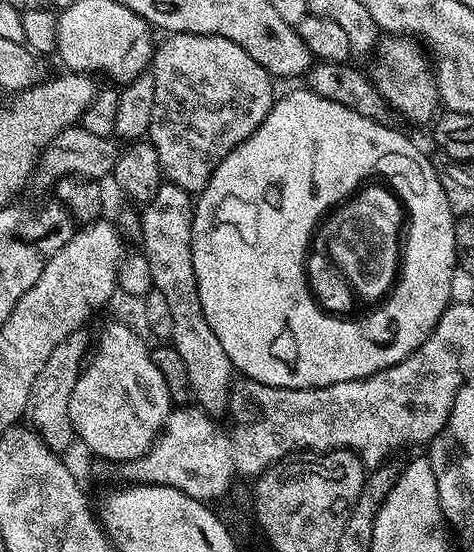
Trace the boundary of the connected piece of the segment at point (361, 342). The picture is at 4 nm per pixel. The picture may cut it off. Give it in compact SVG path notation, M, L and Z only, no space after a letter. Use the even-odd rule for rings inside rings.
M299 89L289 95L282 94L275 100L269 115L252 136L246 137L224 160L214 169L209 183L195 200L192 209L192 256L194 257L194 277L198 281L198 297L202 301L202 313L206 313L206 321L210 321L210 329L214 329L214 337L226 349L226 357L230 357L233 368L243 378L253 379L262 385L271 387L289 387L290 389L306 389L307 387L329 387L355 379L365 379L382 369L390 369L398 365L414 349L430 337L434 325L438 325L438 317L448 308L454 299L454 285L436 283L438 267L458 265L456 257L456 221L442 221L453 215L450 201L446 201L446 193L438 181L438 173L432 168L431 158L423 155L404 135L399 135L392 127L383 127L381 123L370 121L366 117L358 117L350 109L342 105L334 105L334 101L326 101L326 97L318 97L313 91ZM388 179L400 181L399 191L410 208L413 221L413 236L408 251L402 251L402 257L396 261L396 275L404 271L404 283L400 283L400 291L396 291L396 299L380 311L380 315L372 315L368 323L340 323L340 267L346 267L344 255L338 257L336 245L342 243L344 233L352 233L352 217L342 209L342 199L358 195L358 191L372 191L372 199L380 199L380 207L386 207L394 191L388 191Z

